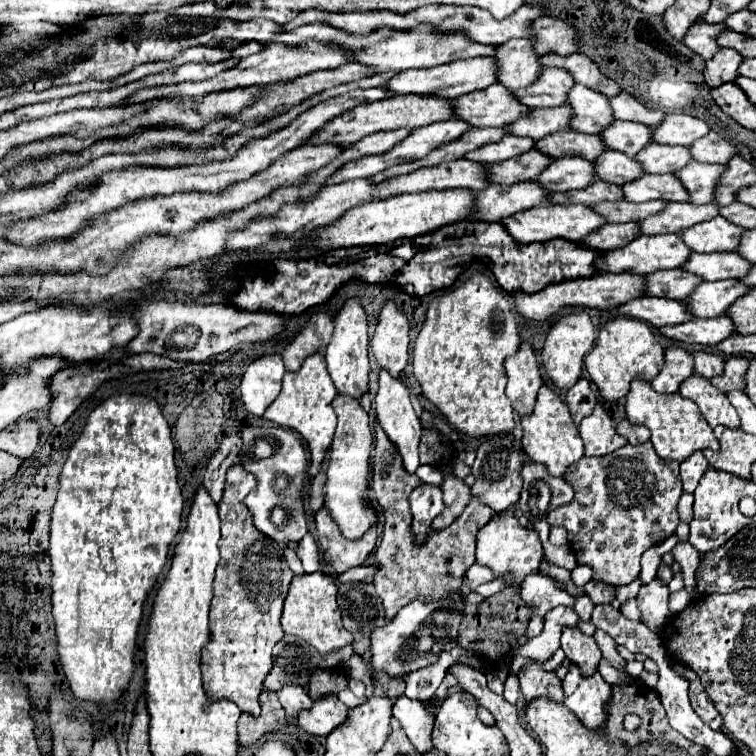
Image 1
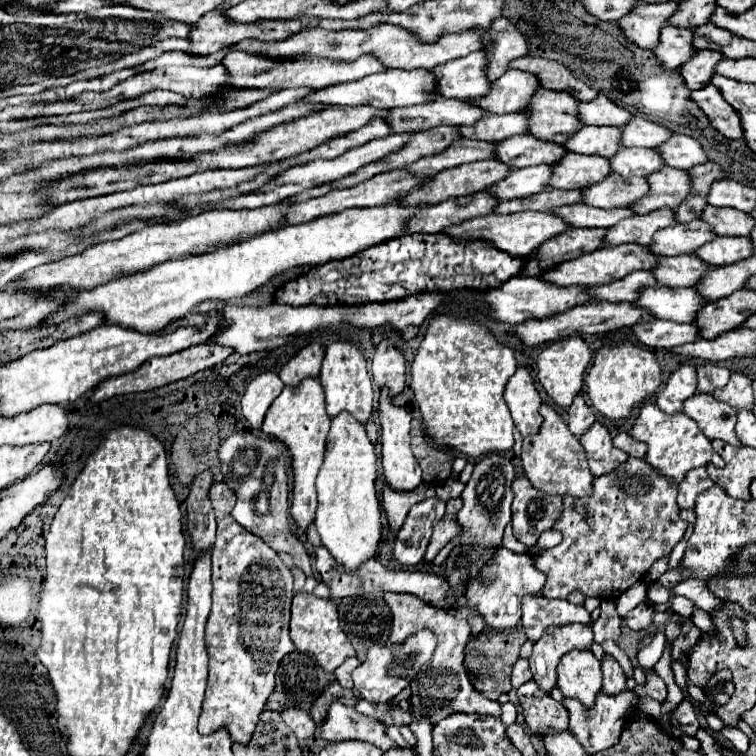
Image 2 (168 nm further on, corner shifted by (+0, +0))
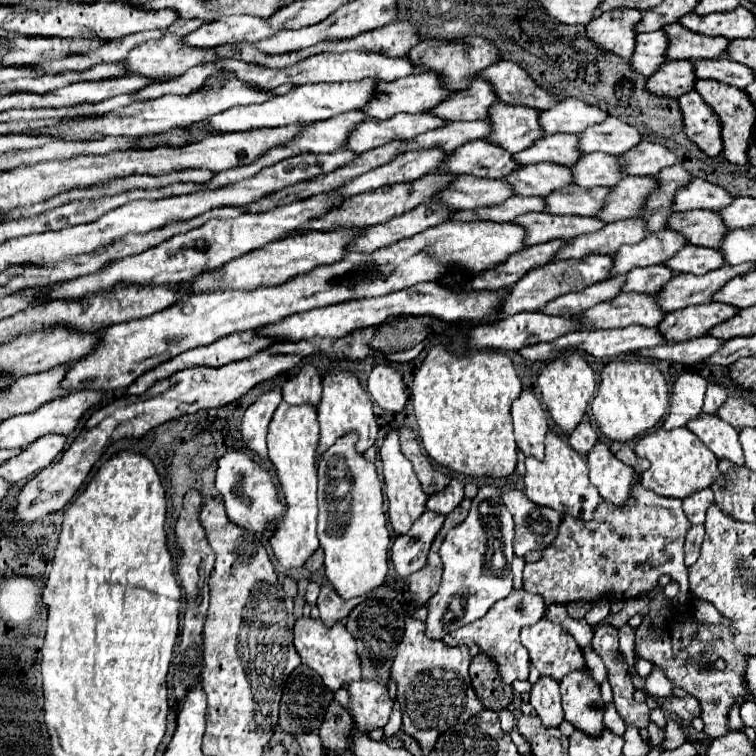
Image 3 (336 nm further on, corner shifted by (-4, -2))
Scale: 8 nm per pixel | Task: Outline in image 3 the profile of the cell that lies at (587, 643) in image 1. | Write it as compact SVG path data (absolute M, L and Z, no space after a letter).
M590 671L582 673L568 673L560 681L560 693L562 693L562 707L564 717L580 731L588 735L598 735L602 725L602 713L604 713L604 701L600 695L600 685L594 681Z

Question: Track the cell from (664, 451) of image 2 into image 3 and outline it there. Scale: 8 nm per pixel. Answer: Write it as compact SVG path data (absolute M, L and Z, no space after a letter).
M664 427L644 435L636 447L634 447L638 457L646 457L650 461L650 469L642 473L642 485L646 489L652 489L658 495L664 497L688 497L690 493L710 487L714 481L718 481L718 459L694 433L690 433L688 427L678 427L672 431L666 431Z

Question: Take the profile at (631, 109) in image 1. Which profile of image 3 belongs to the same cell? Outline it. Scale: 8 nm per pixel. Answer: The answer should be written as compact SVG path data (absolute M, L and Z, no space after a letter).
M568 97L560 105L546 109L540 113L540 125L544 127L546 135L554 133L582 133L582 129L588 129L590 125L598 125L598 121L604 121L608 113L602 113L602 109L596 109L596 105L586 105L584 101L578 101L574 97Z

